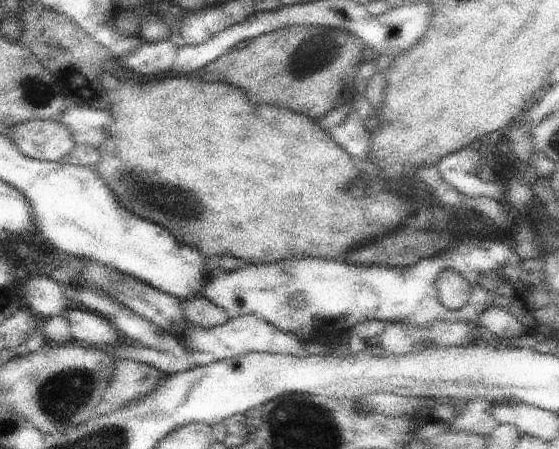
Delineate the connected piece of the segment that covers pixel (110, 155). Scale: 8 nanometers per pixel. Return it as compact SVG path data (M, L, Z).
M104 71L100 77L106 97L110 101L110 115L114 119L112 127L108 129L108 139L98 145L100 151L100 163L97 165L98 175L104 179L104 183L108 185L108 189L116 195L118 203L122 207L126 207L128 211L136 213L142 219L149 219L152 223L165 227L174 239L180 243L194 247L196 251L200 251L207 260L218 259L220 255L234 255L238 259L246 259L252 265L264 265L264 263L278 263L294 257L320 257L325 260L341 259L348 255L350 249L370 243L374 239L386 237L390 233L394 233L400 223L407 219L411 212L411 205L408 199L404 199L398 193L392 193L392 189L388 187L378 187L372 185L372 193L376 197L370 195L362 195L360 199L356 199L350 193L348 183L354 183L360 179L360 171L354 165L354 160L349 153L346 153L330 135L328 130L322 129L318 122L308 119L306 115L290 111L288 107L282 105L254 105L250 103L246 93L239 87L224 82L206 83L202 78L184 76L183 77L162 77L152 79L147 83L140 82L137 78L122 80L115 73Z

